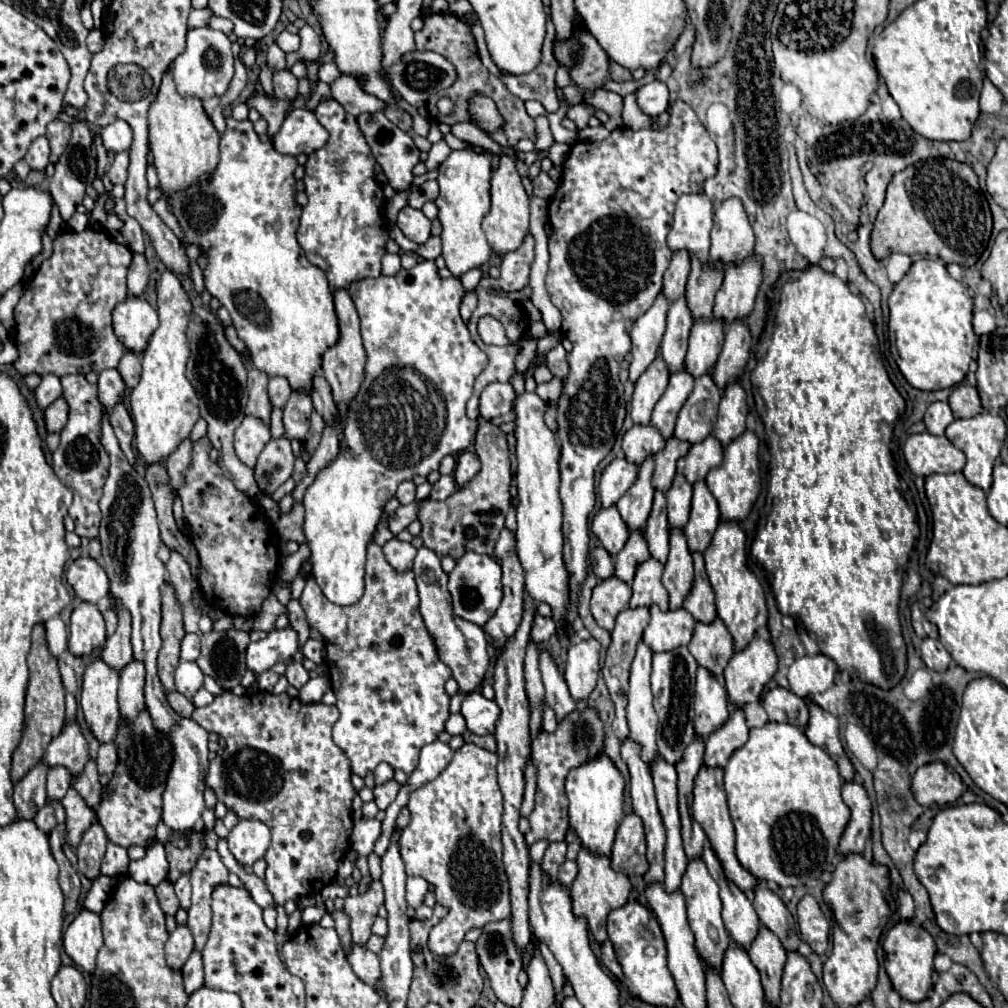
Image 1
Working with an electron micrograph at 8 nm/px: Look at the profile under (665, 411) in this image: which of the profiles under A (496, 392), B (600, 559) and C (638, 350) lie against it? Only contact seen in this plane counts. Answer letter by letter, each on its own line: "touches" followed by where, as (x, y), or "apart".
A: apart
B: apart
C: apart

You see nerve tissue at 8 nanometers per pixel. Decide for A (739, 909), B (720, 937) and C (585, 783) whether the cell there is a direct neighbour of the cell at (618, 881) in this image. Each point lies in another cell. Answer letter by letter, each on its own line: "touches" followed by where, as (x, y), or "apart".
A: apart
B: apart
C: touches (594, 851)

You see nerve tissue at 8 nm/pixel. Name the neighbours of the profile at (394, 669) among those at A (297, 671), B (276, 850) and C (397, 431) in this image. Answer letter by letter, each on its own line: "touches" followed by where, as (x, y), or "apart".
A: apart
B: touches (336, 743)
C: touches (363, 583)

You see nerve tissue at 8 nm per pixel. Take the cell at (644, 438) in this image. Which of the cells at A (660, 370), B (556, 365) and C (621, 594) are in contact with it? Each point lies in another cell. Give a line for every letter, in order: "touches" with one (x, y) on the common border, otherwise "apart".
A: touches (641, 423)
B: apart
C: apart

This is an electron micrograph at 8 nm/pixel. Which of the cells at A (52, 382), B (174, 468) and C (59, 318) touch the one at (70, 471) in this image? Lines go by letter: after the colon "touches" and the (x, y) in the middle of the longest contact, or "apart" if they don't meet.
A: touches (62, 386)
B: apart
C: touches (72, 373)

